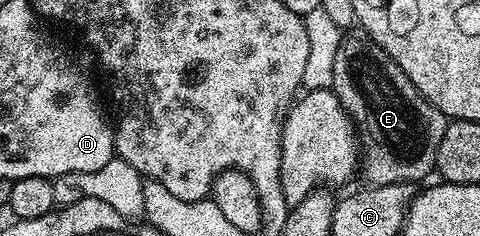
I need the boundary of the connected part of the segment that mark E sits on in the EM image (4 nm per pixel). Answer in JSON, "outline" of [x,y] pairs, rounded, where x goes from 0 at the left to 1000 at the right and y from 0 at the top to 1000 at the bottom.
{"outline":[[[750,148],[710,161],[708,203],[696,242],[696,343],[688,373],[742,542],[748,737],[758,737],[756,771],[777,792],[877,767],[892,737],[902,737],[908,623],[921,614],[921,564],[929,564],[938,508],[858,356],[854,326],[838,309],[833,280],[792,195],[777,182],[773,161]]]}

